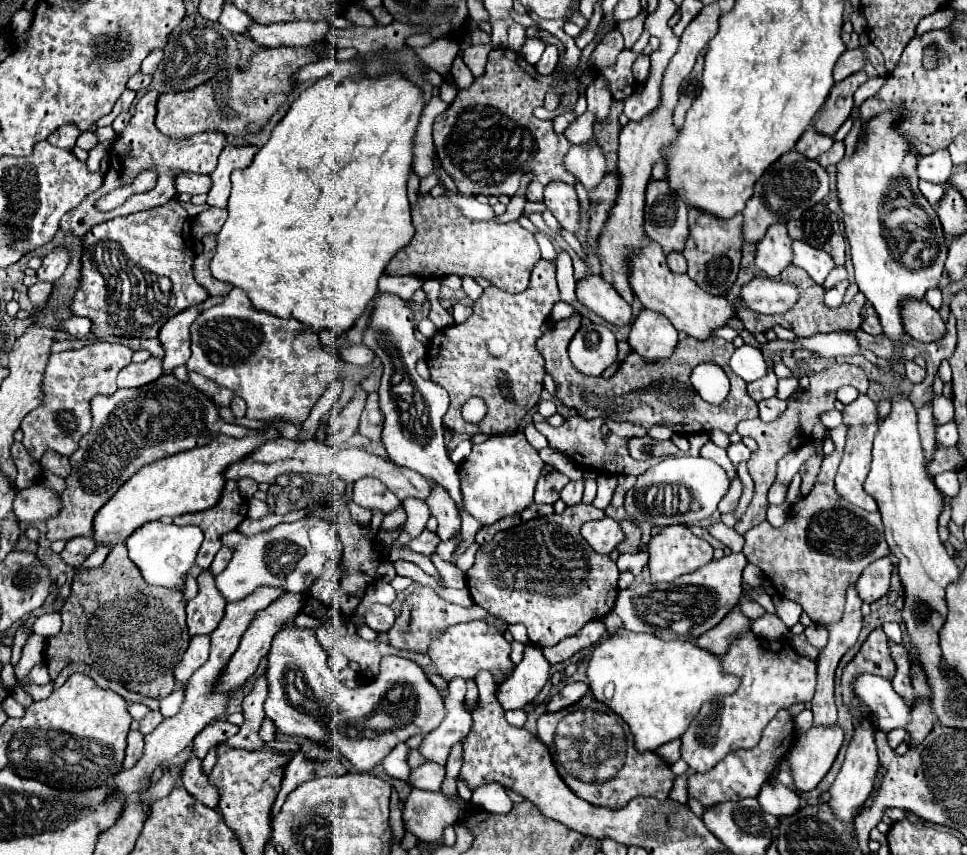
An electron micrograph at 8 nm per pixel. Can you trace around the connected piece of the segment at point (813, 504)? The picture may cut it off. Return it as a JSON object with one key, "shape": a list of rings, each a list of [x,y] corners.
{"shape":[[[846,425],[832,429],[830,437],[834,439],[834,453],[824,457],[822,471],[810,495],[792,505],[790,515],[780,529],[772,529],[767,521],[752,527],[752,531],[746,533],[746,545],[742,551],[776,587],[776,591],[802,605],[816,625],[840,621],[848,585],[860,577],[864,567],[890,553],[880,513],[858,509],[840,499],[834,491],[834,475],[844,453]]]}

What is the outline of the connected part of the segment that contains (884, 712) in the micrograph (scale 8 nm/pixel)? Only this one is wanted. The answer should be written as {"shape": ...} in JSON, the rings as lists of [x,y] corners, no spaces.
{"shape":[[[860,673],[852,683],[854,695],[864,701],[878,715],[878,727],[888,733],[896,727],[906,727],[910,711],[904,705],[902,697],[896,695],[892,683],[884,677],[872,673]]]}

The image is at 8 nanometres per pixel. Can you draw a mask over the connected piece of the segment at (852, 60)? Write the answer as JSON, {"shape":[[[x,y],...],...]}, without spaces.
{"shape":[[[848,49],[848,51],[844,51],[844,53],[840,55],[836,67],[834,67],[834,81],[842,81],[842,79],[846,79],[848,75],[860,71],[862,65],[864,65],[864,61],[866,61],[866,59],[864,59],[862,49]]]}

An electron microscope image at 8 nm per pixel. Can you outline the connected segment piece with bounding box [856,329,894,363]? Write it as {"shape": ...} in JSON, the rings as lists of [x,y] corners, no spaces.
{"shape":[[[858,329],[856,337],[858,337],[860,345],[866,347],[866,349],[870,349],[870,351],[874,351],[876,357],[894,363],[894,345],[892,345],[892,341],[890,341],[886,335],[876,335],[876,337],[872,337],[872,335],[864,333],[862,329]]]}

